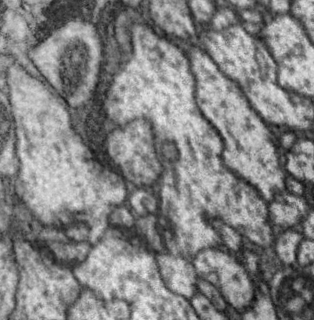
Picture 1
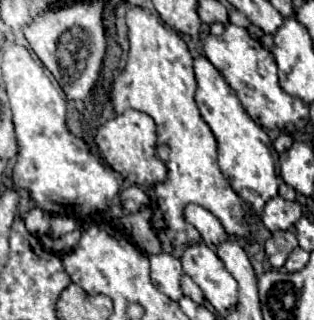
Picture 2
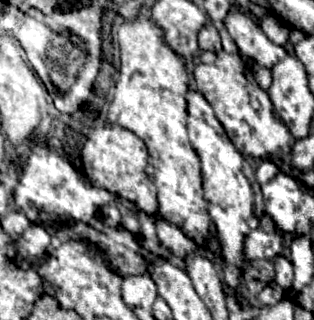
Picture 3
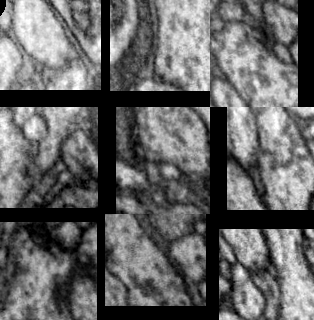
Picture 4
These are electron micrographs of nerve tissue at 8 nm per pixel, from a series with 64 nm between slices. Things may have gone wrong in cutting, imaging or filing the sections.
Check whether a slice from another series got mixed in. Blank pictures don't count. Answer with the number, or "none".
none

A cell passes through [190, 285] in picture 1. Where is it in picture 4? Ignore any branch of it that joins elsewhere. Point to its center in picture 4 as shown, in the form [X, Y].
[191, 253]

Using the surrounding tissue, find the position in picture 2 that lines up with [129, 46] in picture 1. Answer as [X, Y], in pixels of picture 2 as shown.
[130, 42]

